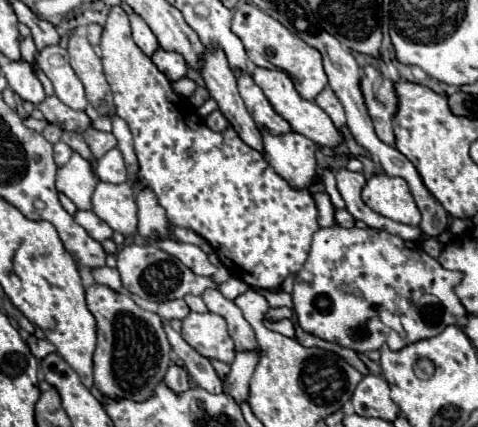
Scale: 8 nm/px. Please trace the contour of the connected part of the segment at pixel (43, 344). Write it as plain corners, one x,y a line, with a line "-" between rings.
29,335
29,337
27,337
27,345
29,345
31,353
33,353
37,359
43,359
45,355
49,355
49,353
55,351
55,347
53,347
47,339
37,339
35,335

